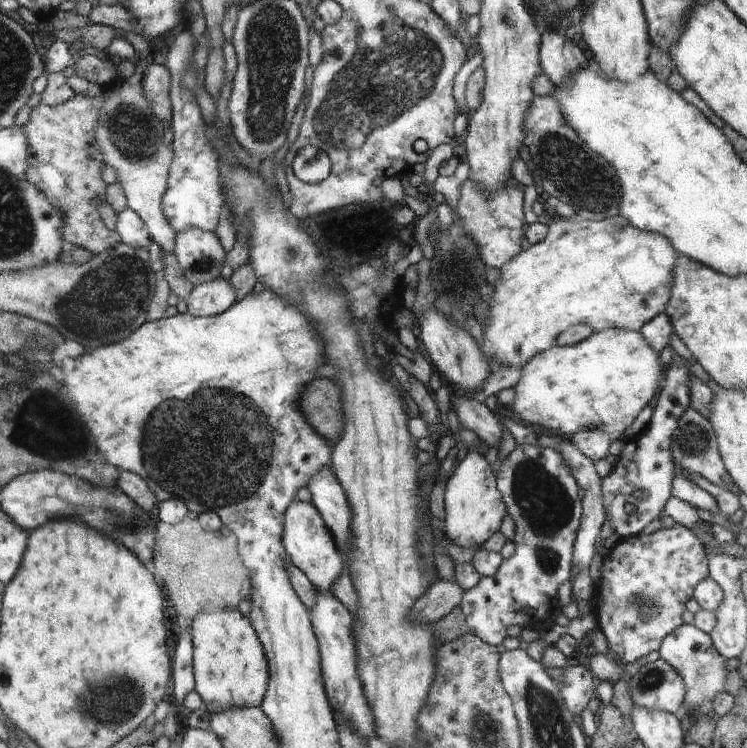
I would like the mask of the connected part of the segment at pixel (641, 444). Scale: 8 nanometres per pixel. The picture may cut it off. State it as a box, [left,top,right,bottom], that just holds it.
[602,363,691,537]

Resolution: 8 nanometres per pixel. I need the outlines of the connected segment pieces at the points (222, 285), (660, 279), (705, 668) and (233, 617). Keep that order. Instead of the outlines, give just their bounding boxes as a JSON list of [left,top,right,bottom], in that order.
[[188,275,237,317],[481,215,678,366],[658,623,728,732],[192,607,270,711]]

